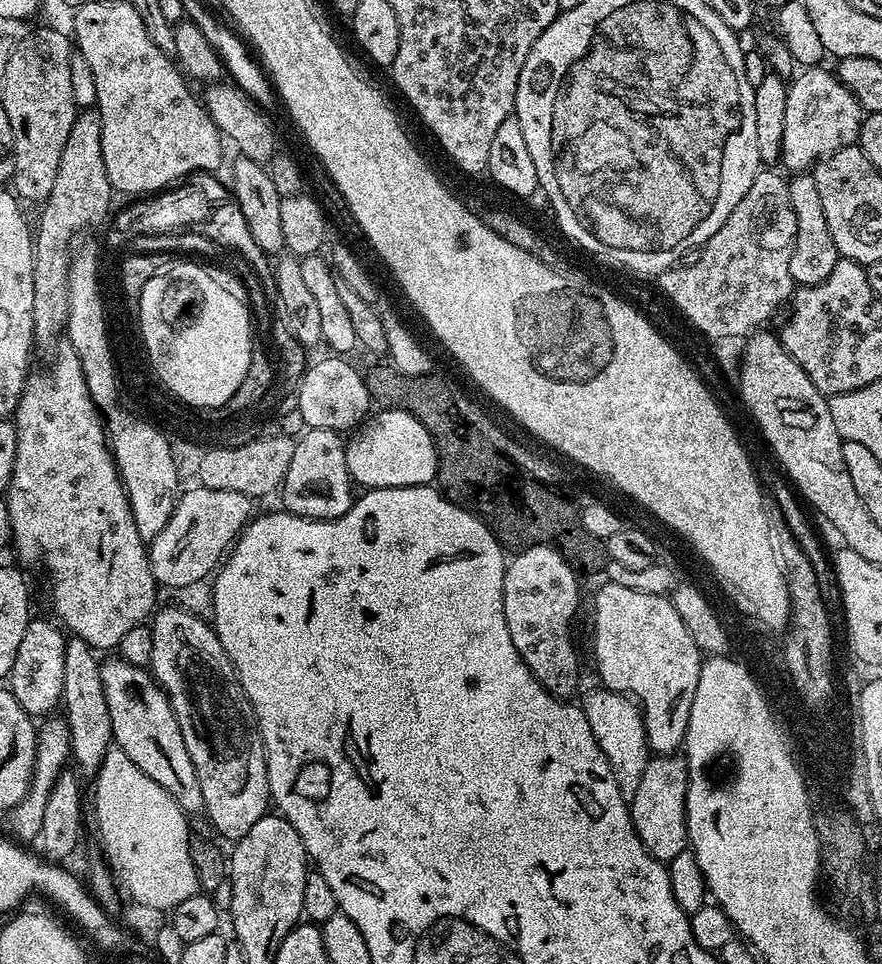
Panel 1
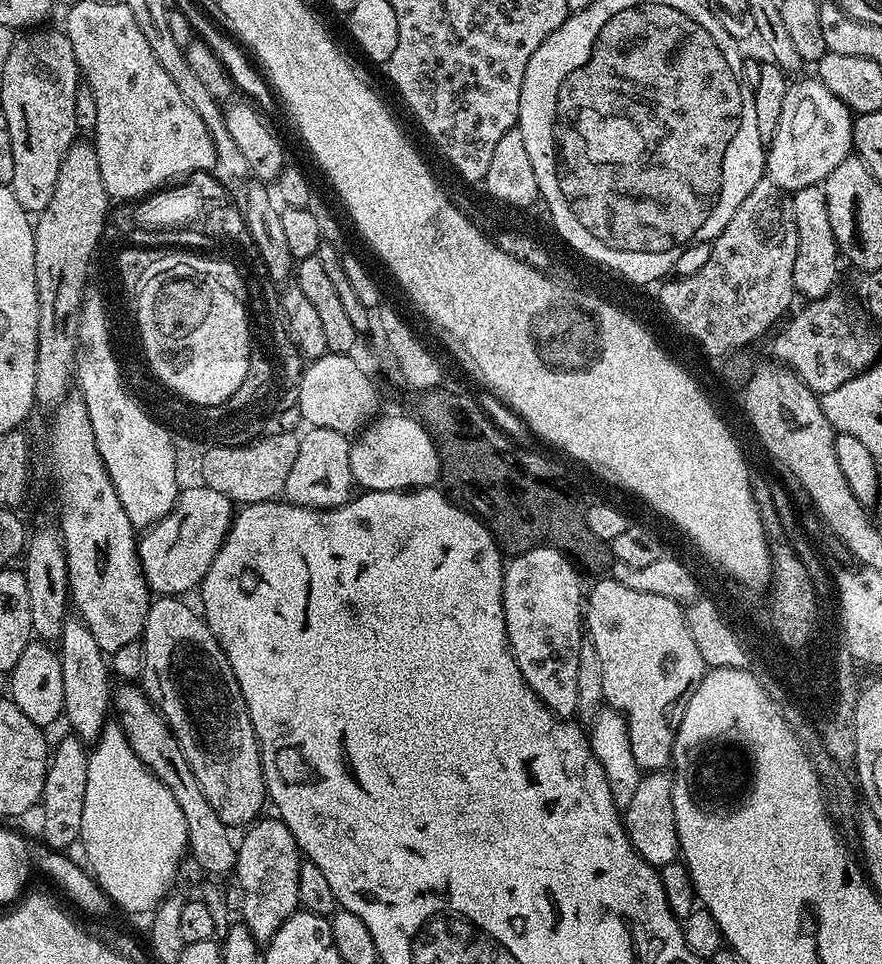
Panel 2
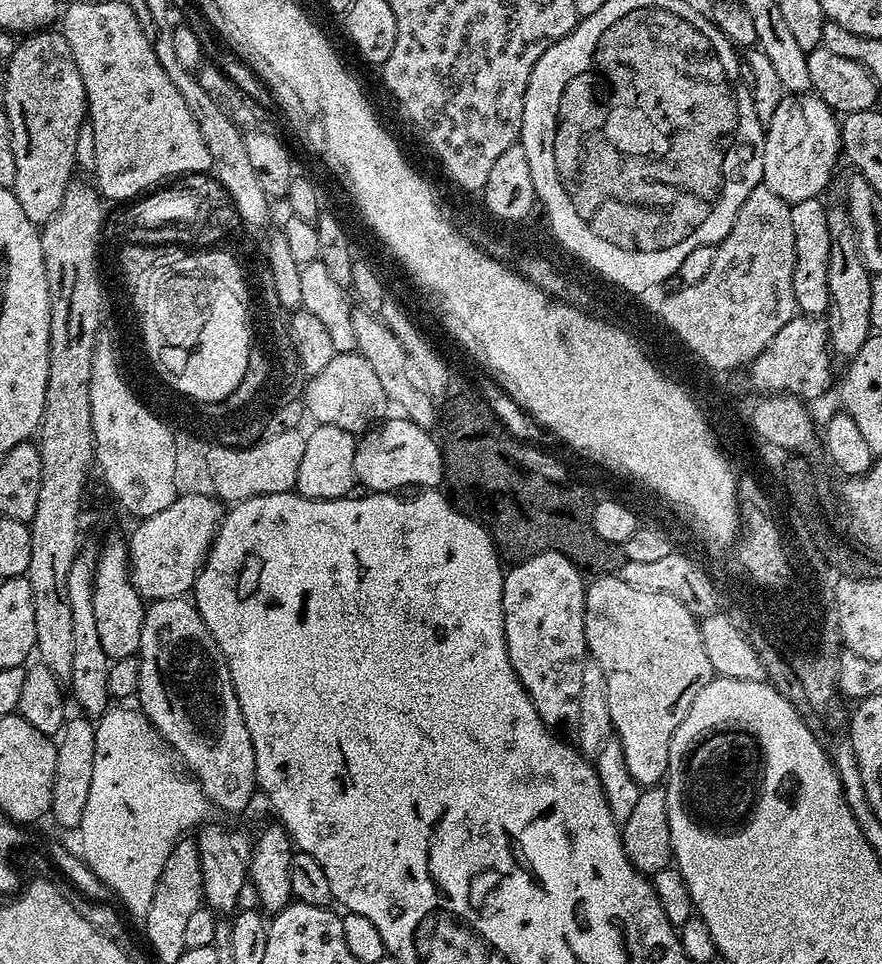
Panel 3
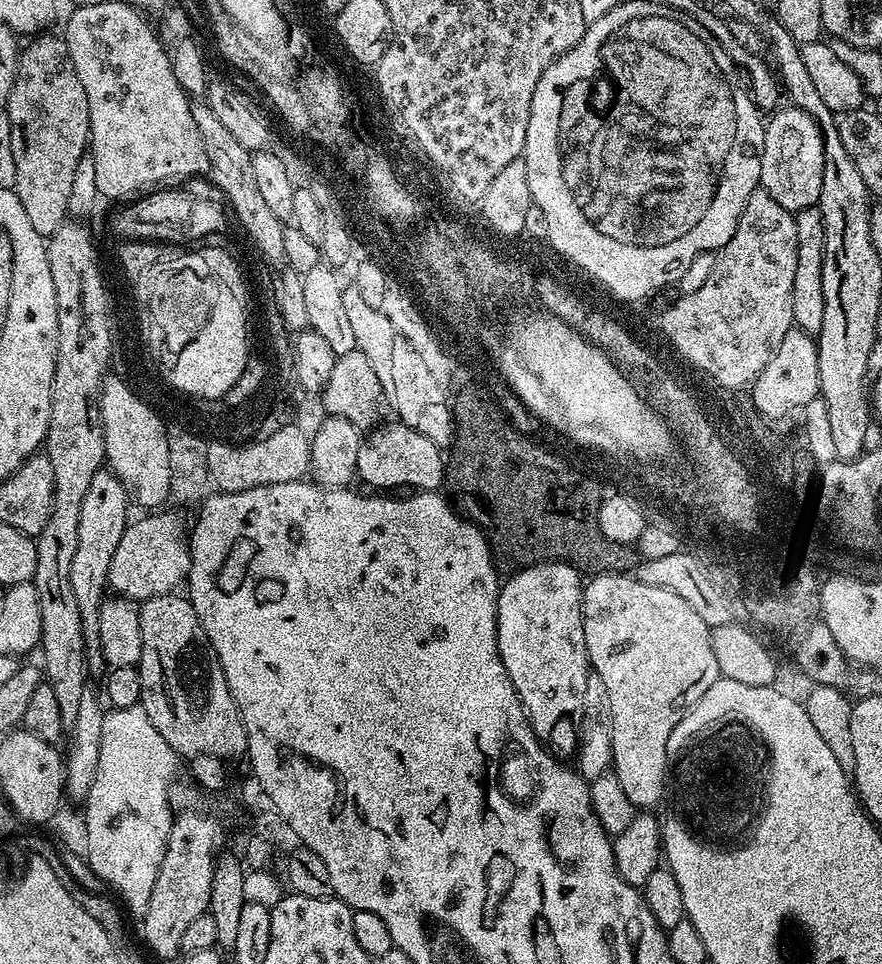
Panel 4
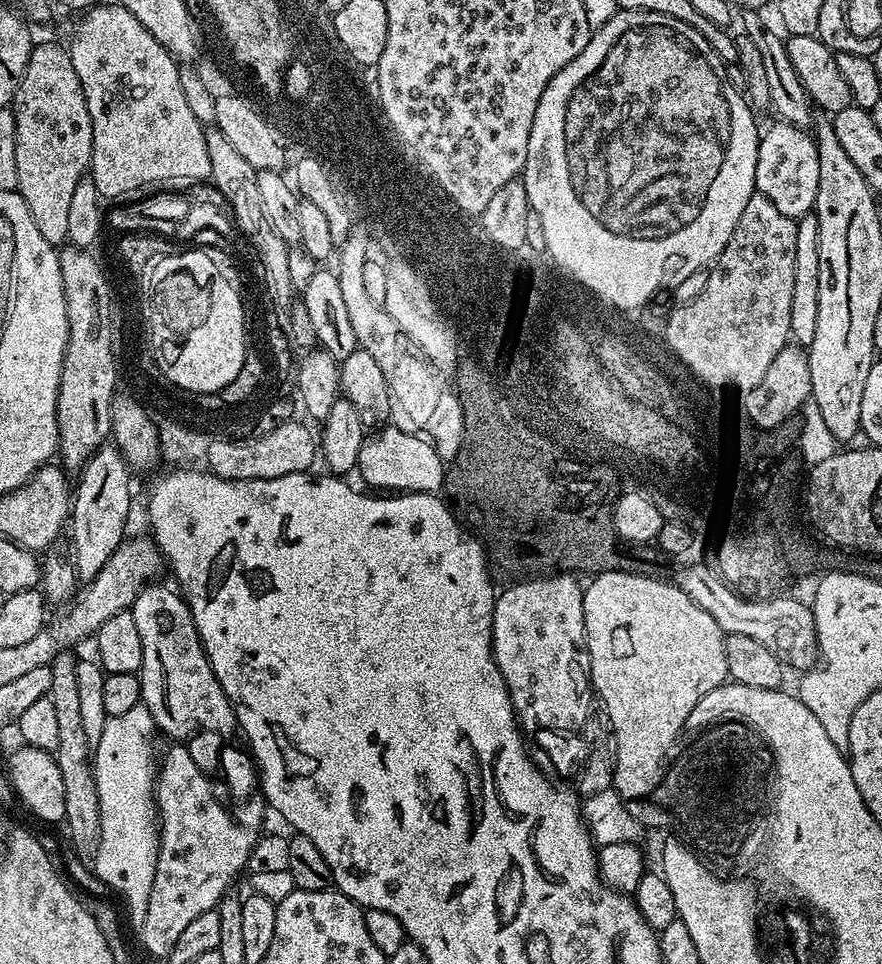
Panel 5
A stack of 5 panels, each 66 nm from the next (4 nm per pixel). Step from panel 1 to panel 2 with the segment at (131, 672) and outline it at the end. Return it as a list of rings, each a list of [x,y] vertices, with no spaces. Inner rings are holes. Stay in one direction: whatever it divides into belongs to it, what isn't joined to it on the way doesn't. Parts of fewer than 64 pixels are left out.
[[[124,682],[114,692],[114,716],[126,734],[134,754],[138,754],[140,761],[168,787],[170,794],[174,794],[178,806],[182,806],[182,818],[186,818],[188,835],[187,851],[196,859],[197,866],[205,872],[204,876],[221,878],[220,876],[226,875],[227,872],[229,875],[236,867],[237,845],[234,843],[233,833],[228,825],[222,822],[222,818],[214,814],[214,806],[206,802],[206,794],[202,794],[202,786],[198,786],[198,778],[194,778],[182,754],[182,746],[178,746],[160,709],[148,699],[143,687]]]

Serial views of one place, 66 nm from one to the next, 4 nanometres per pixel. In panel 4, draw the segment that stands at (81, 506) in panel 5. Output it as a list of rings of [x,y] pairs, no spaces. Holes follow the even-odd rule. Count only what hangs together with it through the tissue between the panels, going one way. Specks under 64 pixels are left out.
[[[110,470],[96,472],[86,490],[86,498],[82,498],[82,514],[78,514],[78,550],[74,550],[74,562],[70,562],[70,587],[74,590],[78,604],[80,625],[84,627],[87,667],[92,670],[102,664],[100,605],[108,588],[110,558],[114,558],[114,550],[118,550],[118,538],[122,538],[125,528],[130,524],[128,508],[130,509],[130,497],[117,476]]]

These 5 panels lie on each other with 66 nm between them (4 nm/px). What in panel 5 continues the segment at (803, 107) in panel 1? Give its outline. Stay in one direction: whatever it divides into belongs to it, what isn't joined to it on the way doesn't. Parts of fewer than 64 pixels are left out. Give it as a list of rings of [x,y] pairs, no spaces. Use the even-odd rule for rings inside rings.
[[[785,122],[764,128],[758,146],[756,192],[770,198],[782,214],[793,218],[807,216],[818,198],[818,150],[816,141],[805,129]]]

